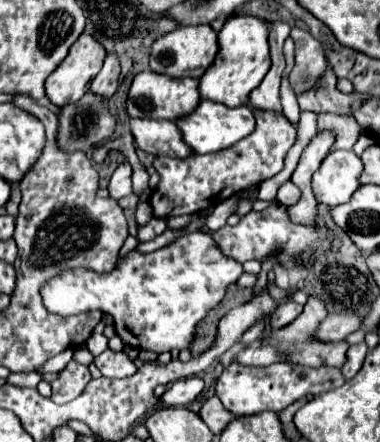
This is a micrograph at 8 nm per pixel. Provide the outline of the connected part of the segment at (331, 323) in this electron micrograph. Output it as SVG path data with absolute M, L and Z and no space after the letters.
M331 314L319 324L319 330L315 330L315 338L319 342L339 342L359 326L361 320L355 314Z

